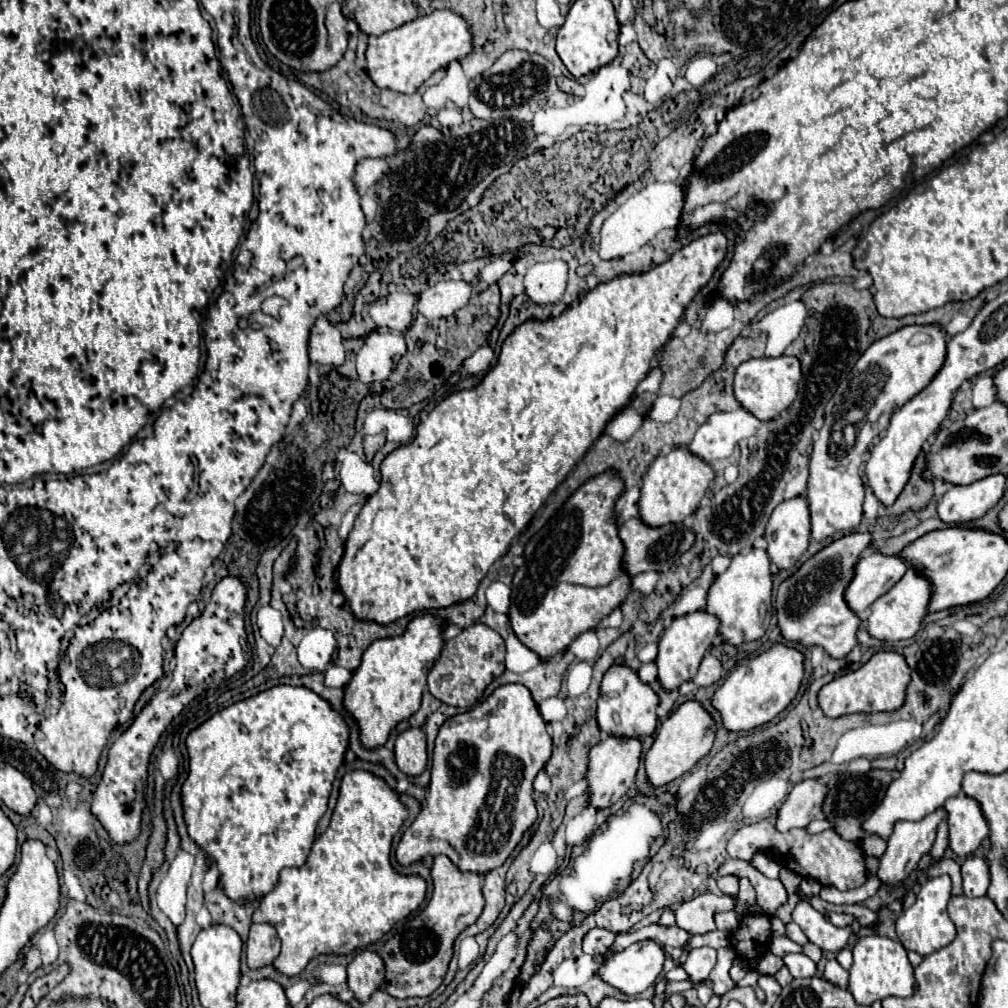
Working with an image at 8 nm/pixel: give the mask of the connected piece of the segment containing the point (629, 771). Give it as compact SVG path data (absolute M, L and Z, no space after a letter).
M607 736L597 746L593 746L589 752L589 764L587 764L587 774L585 774L587 784L589 784L587 804L597 810L613 806L635 782L639 758L641 758L641 740L635 740L635 738Z

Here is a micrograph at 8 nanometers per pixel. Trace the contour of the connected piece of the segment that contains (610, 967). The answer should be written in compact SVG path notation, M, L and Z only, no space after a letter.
M655 940L635 942L629 948L607 956L597 976L627 996L645 992L659 976L665 952Z

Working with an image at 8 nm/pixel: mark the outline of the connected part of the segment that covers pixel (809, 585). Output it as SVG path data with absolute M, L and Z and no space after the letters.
M871 534L843 536L813 558L809 558L793 576L789 576L777 590L775 610L781 636L803 646L821 646L831 658L845 658L857 646L857 630L861 620L843 604L843 588L851 580L857 556L871 546Z

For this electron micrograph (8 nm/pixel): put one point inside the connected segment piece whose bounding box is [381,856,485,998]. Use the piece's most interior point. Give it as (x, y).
(416, 959)

